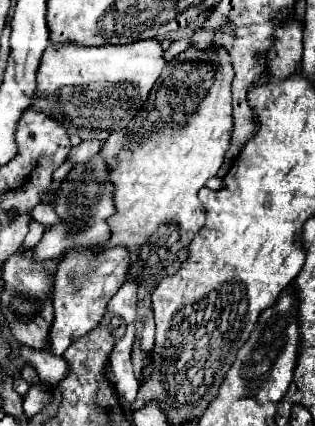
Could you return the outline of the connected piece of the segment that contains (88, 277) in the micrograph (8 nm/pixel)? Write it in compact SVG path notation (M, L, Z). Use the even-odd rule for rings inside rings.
M87 247L69 249L67 257L59 263L55 273L52 292L54 319L49 329L49 353L63 355L63 351L79 337L87 335L105 315L107 301L125 283L129 267L127 249L105 249L101 253L91 253Z

